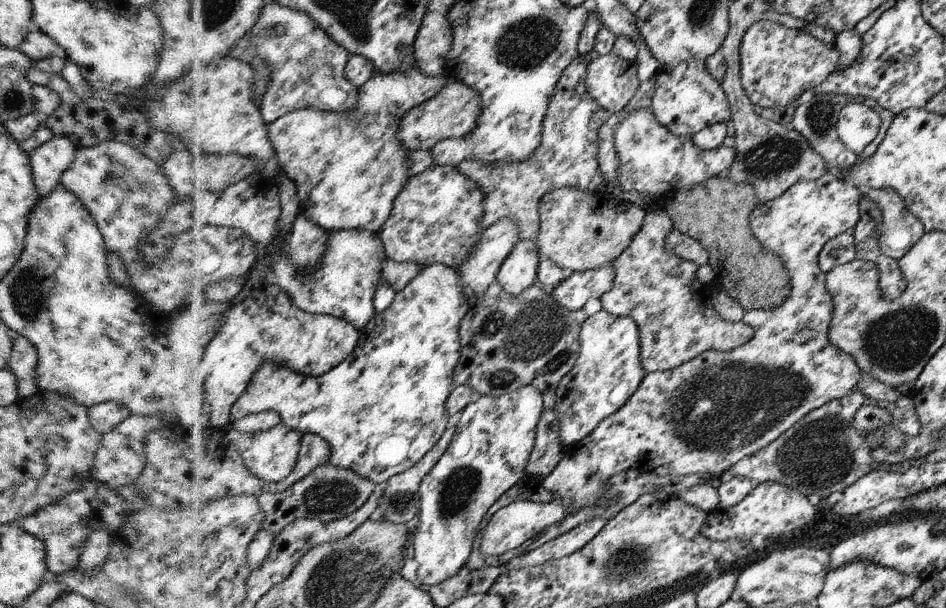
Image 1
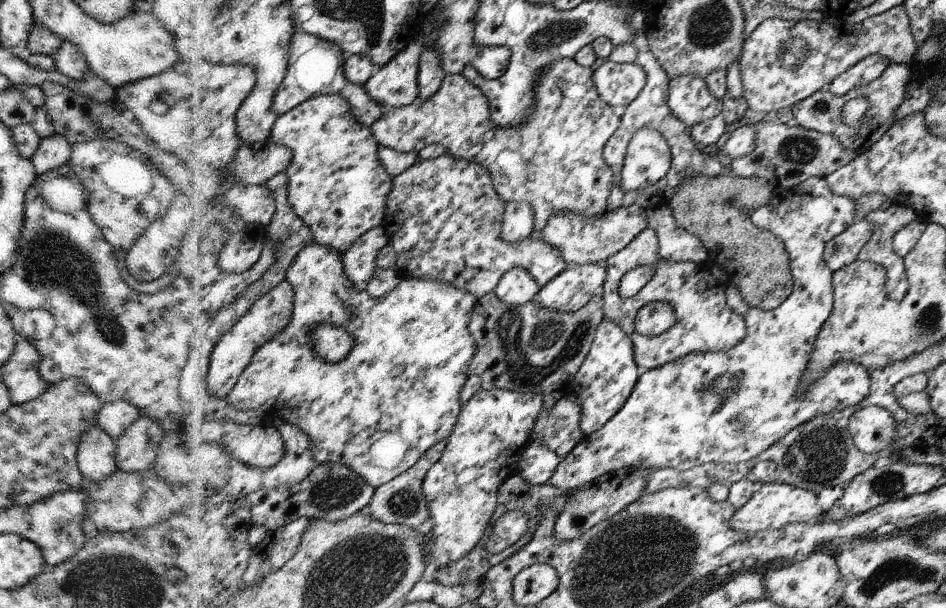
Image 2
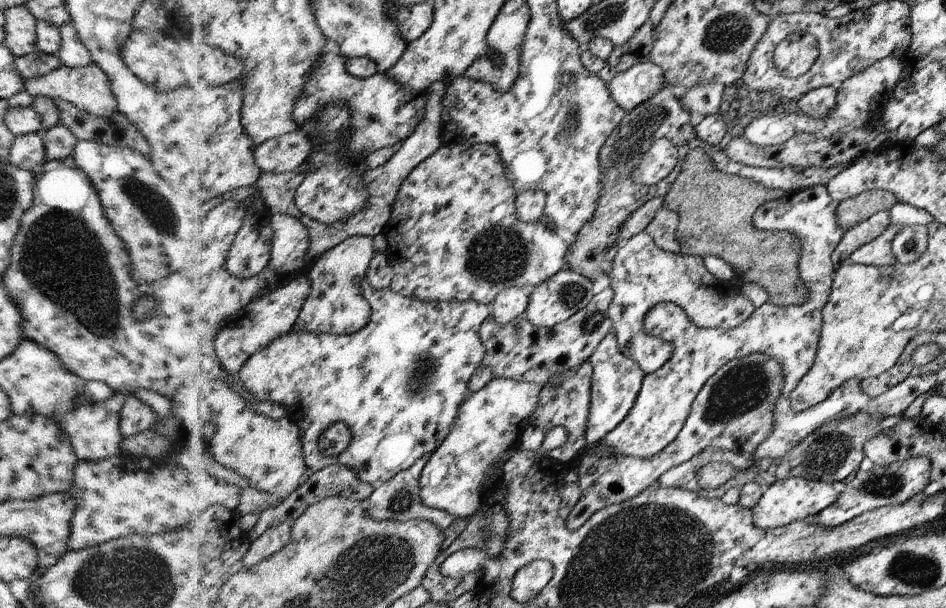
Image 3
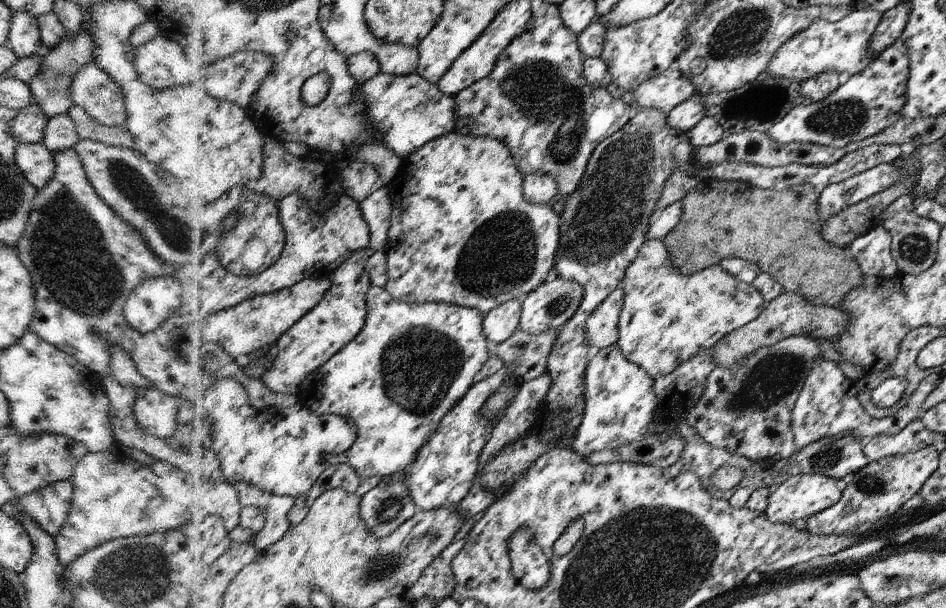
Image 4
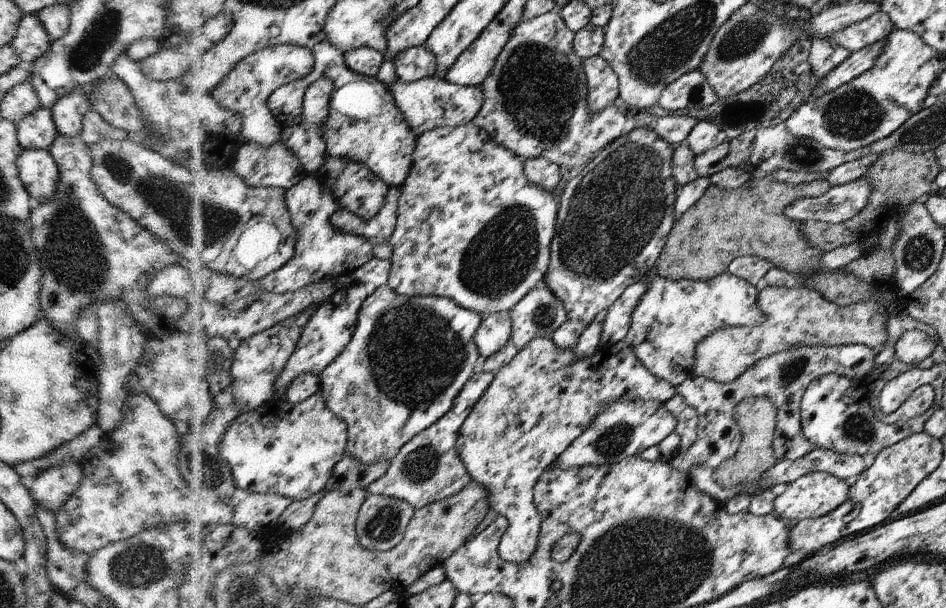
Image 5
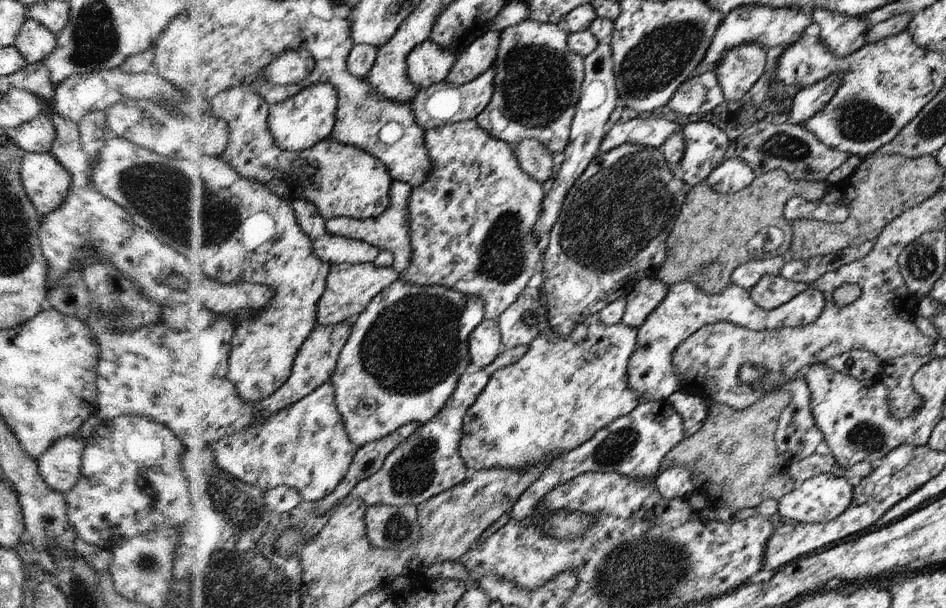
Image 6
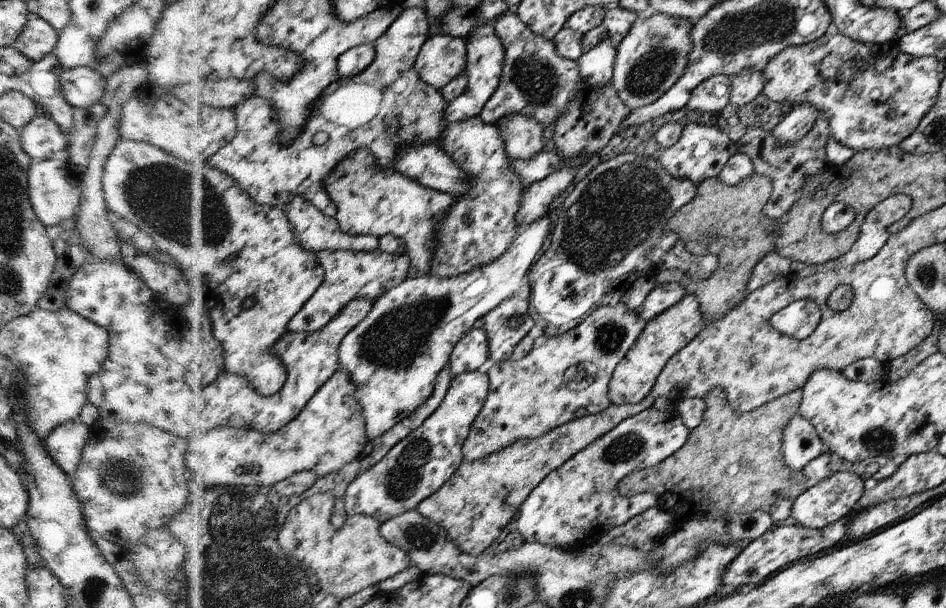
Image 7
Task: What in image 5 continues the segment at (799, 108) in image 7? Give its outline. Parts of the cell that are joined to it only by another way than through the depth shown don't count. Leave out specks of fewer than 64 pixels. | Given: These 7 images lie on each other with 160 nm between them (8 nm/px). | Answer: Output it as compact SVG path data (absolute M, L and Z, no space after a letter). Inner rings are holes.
M882 38L882 40L878 40L869 46L864 46L862 50L848 56L848 59L844 60L835 71L818 81L816 94L820 97L826 92L836 90L836 88L847 84L850 80L873 68L876 60L880 58L882 50L884 50L884 44L886 44L886 38Z

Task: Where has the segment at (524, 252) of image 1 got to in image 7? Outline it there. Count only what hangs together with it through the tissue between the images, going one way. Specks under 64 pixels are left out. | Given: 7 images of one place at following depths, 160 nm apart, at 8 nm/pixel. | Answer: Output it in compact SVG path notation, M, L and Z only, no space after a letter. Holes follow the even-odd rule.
M483 327L468 331L459 340L450 358L448 366L455 376L476 371L489 358L490 340Z

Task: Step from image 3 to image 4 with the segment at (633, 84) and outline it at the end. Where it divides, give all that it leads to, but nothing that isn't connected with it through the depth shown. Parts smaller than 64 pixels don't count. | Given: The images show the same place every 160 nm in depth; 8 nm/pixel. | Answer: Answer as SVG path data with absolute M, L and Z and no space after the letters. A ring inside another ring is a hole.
M672 67L642 83L634 92L637 108L669 113L675 106L697 95L697 88L680 70Z

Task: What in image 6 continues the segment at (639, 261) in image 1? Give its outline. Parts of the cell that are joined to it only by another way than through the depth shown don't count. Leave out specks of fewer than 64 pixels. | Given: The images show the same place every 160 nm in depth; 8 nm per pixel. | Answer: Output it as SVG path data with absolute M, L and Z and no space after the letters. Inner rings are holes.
M688 281L669 285L666 298L648 315L643 326L637 328L636 346L627 362L627 387L634 393L639 393L640 403L664 401L682 386L675 373L674 352L699 328L720 321L753 331L808 326L822 314L826 303L822 292L806 289L786 304L767 311L755 303L748 290L734 283L728 285L725 292L717 295L705 293Z

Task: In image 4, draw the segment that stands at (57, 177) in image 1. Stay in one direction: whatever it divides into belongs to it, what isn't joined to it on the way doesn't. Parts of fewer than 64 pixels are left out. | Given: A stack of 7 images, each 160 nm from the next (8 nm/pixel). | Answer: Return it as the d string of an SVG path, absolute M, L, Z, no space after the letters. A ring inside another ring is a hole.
M69 112L53 116L46 125L43 143L52 153L75 147L80 141L76 123L72 120Z

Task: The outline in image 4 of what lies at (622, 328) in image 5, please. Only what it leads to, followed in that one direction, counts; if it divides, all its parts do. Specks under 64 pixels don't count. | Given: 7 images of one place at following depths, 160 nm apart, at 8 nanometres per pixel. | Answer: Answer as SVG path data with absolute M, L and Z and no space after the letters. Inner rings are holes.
M618 286L587 320L585 331L592 351L618 344L619 316L622 314L625 299L624 289Z

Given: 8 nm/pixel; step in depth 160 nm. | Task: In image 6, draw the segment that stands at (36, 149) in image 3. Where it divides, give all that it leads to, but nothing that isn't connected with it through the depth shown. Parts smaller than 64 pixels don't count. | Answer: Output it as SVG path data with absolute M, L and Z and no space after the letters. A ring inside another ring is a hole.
M26 152L21 162L21 179L25 193L32 201L37 210L38 216L49 215L55 211L68 196L71 185L69 170L66 170L57 161L57 158L50 153L28 153Z

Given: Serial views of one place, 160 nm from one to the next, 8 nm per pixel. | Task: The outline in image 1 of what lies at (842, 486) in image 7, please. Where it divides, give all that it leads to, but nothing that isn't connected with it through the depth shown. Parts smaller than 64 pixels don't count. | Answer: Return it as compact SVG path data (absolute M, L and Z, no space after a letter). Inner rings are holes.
M776 481L760 483L750 491L750 494L734 506L716 507L707 513L707 524L703 528L704 536L713 541L732 542L757 540L773 540L780 534L794 532L812 522L816 516L816 508L810 504L808 497L787 485Z

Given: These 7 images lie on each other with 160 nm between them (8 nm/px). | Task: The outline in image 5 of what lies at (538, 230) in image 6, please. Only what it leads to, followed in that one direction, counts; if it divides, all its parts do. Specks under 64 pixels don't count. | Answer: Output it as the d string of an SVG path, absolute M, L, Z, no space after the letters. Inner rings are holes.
M599 55L583 59L583 70L587 76L588 105L592 112L600 112L619 97L619 81L616 72Z

